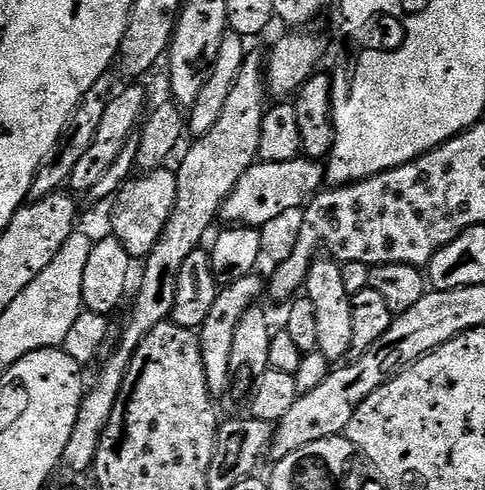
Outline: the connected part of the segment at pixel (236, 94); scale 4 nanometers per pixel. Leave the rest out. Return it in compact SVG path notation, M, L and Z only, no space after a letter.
M249 51L230 90L230 98L226 98L226 107L223 108L218 123L205 136L195 137L188 153L179 157L180 168L175 169L176 205L166 222L166 230L162 230L162 238L158 238L158 246L154 246L154 250L150 250L143 261L144 273L140 276L140 289L136 292L128 325L120 336L120 345L101 366L96 385L93 388L91 385L84 393L84 401L80 403L78 418L74 422L74 434L70 434L70 442L66 442L63 467L84 472L95 465L102 430L106 430L114 402L118 402L122 382L136 348L144 341L146 334L150 334L150 330L165 323L172 315L174 290L178 286L178 270L182 270L182 262L186 262L188 255L194 254L194 250L205 243L204 235L207 234L208 227L217 223L220 208L234 186L238 186L238 178L242 178L242 174L246 174L246 170L257 163L260 154L258 142L262 142L262 118L266 111L264 96L266 97L265 57Z

